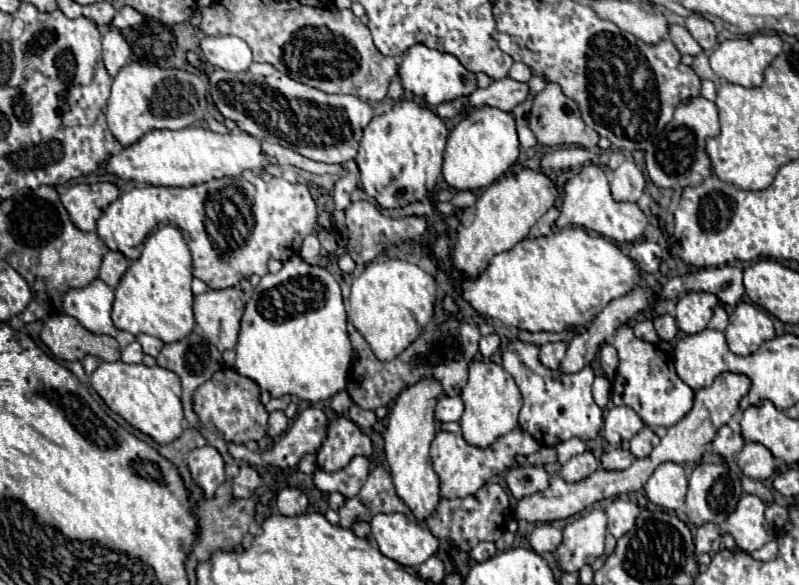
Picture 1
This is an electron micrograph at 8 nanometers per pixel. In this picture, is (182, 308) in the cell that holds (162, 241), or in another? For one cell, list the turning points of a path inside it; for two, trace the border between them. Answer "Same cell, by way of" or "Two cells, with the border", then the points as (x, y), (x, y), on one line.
Same cell, by way of (172, 268)

